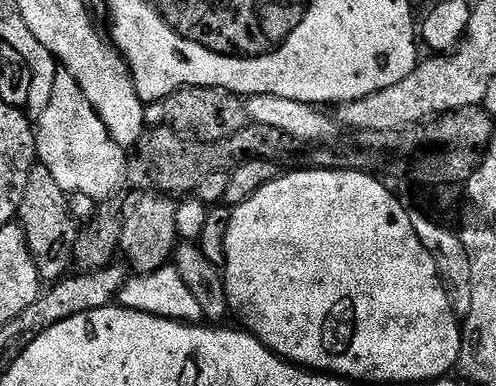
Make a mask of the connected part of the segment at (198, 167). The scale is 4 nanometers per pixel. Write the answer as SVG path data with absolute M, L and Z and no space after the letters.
M249 124L243 126L238 132L231 134L229 138L223 138L217 142L205 142L191 136L177 134L171 125L156 126L145 129L140 137L138 151L144 162L152 162L148 170L156 174L160 182L164 182L163 189L172 196L188 196L202 184L202 176L210 176L210 172L231 172L239 163L255 158L265 158L271 162L283 163L284 158L292 154L294 140L289 134L278 132L278 128L266 128Z

